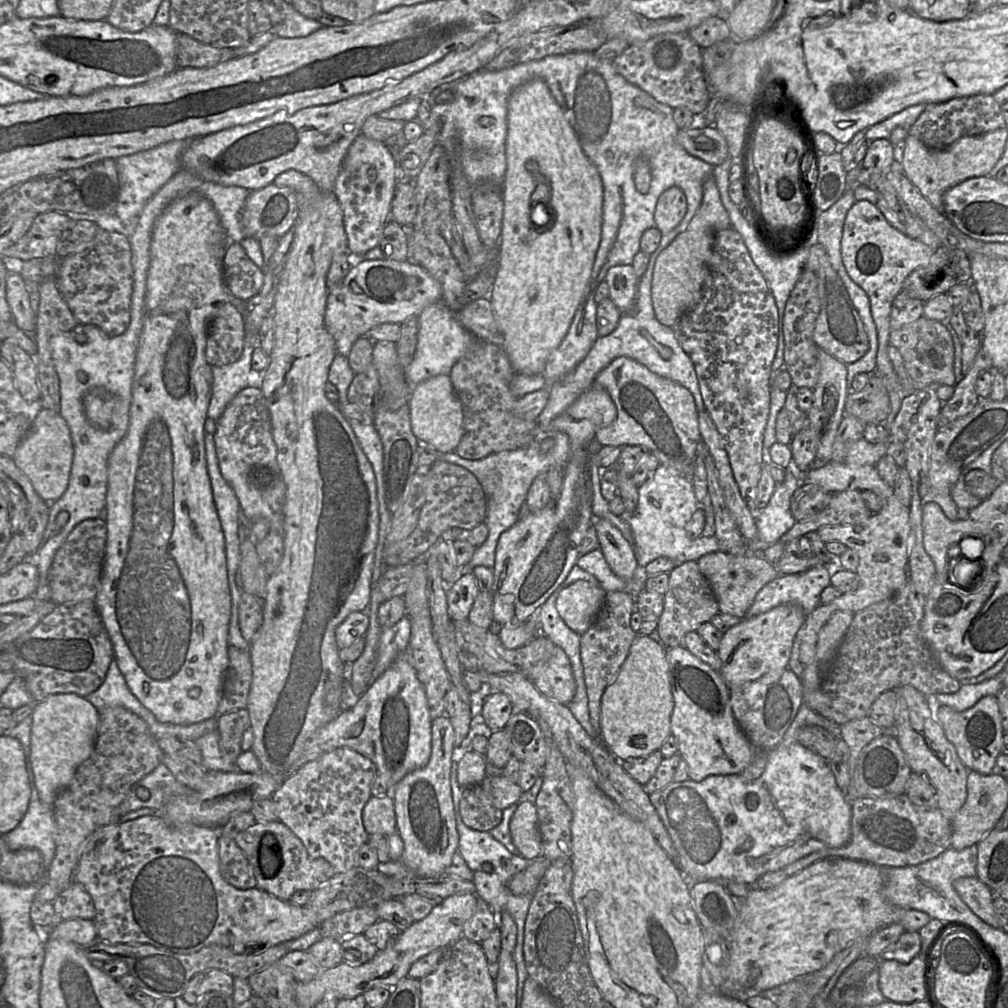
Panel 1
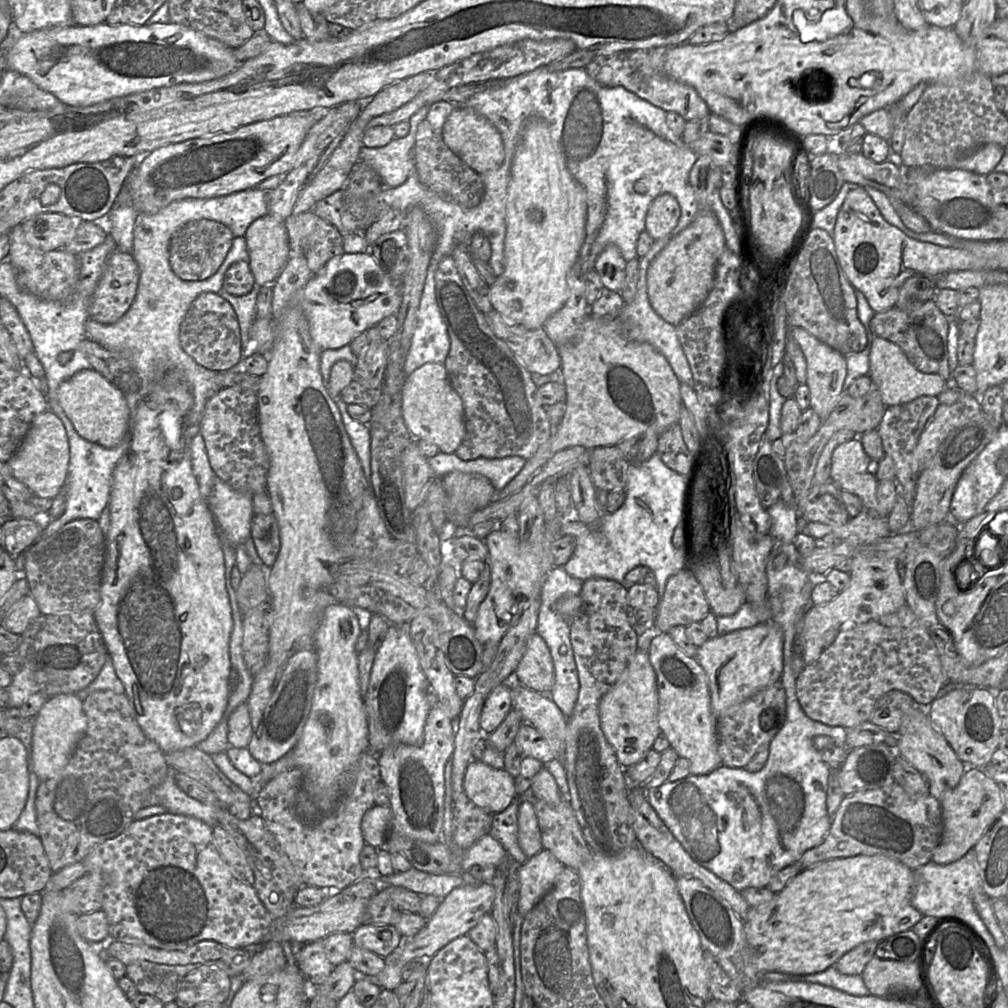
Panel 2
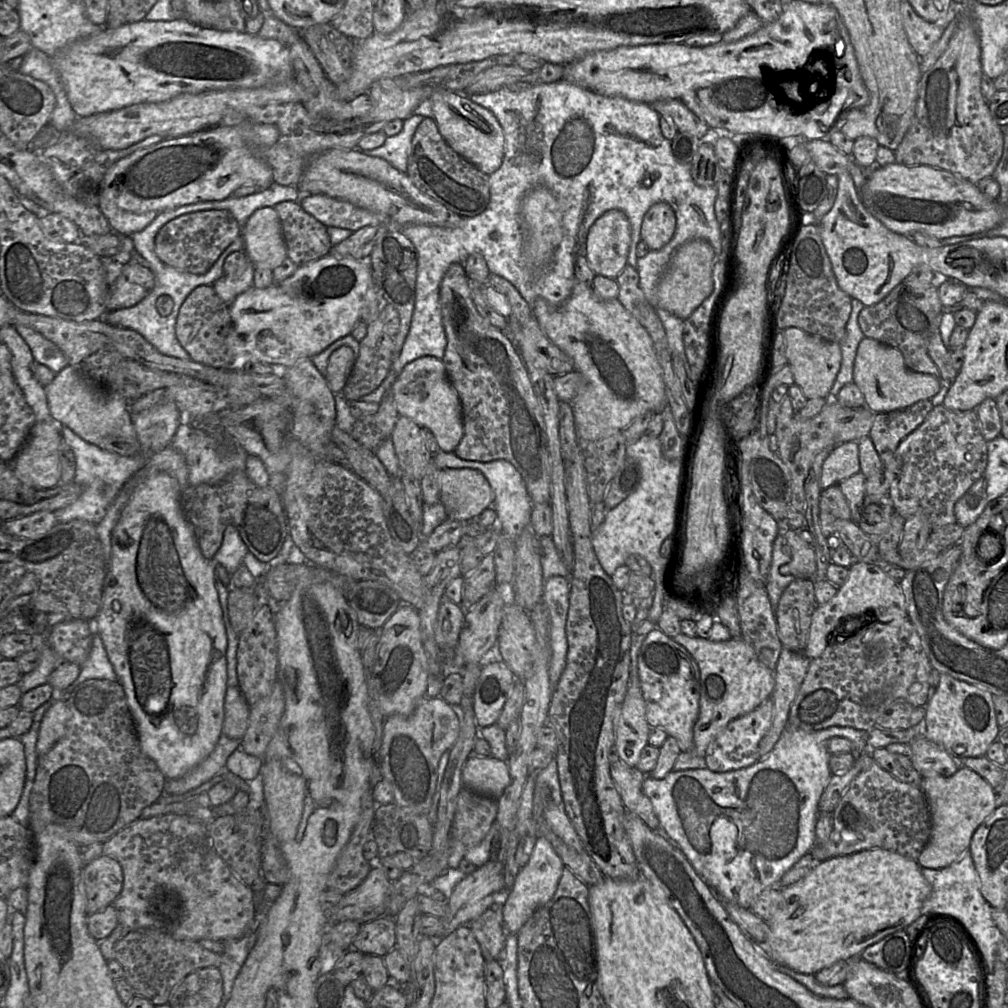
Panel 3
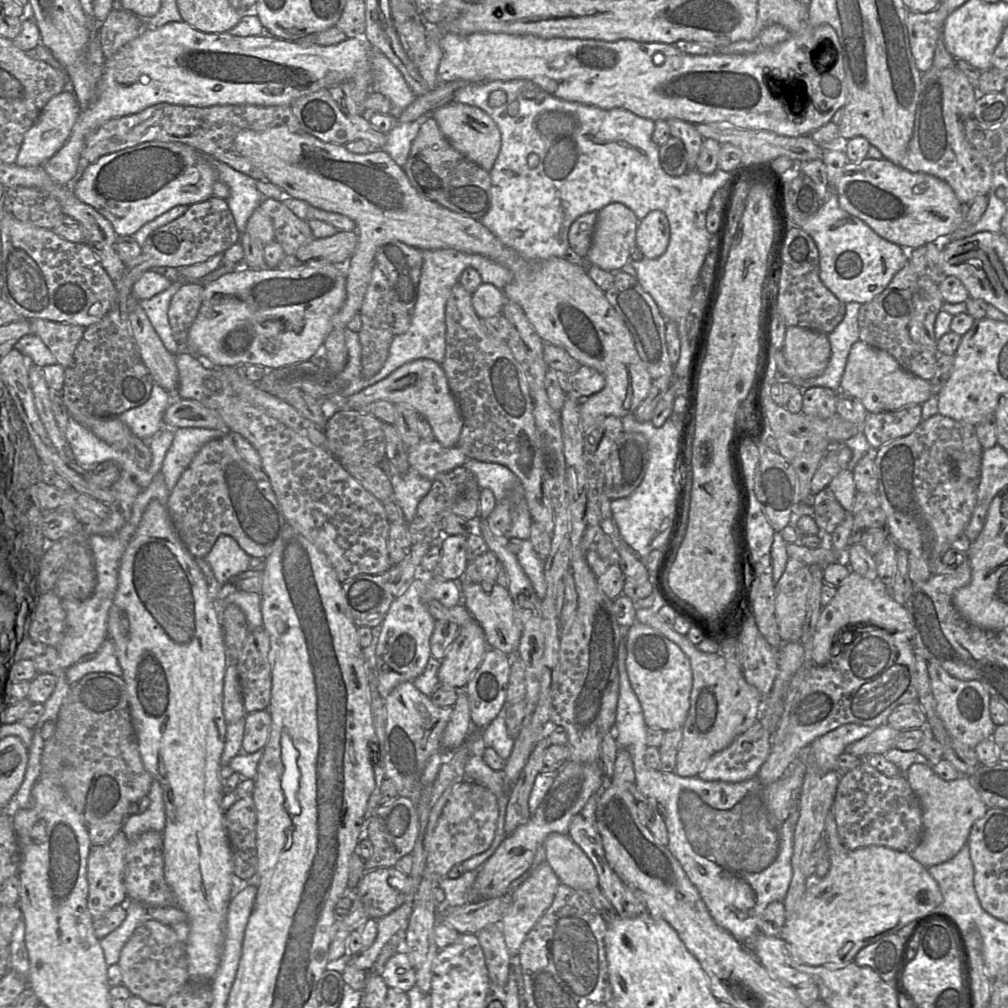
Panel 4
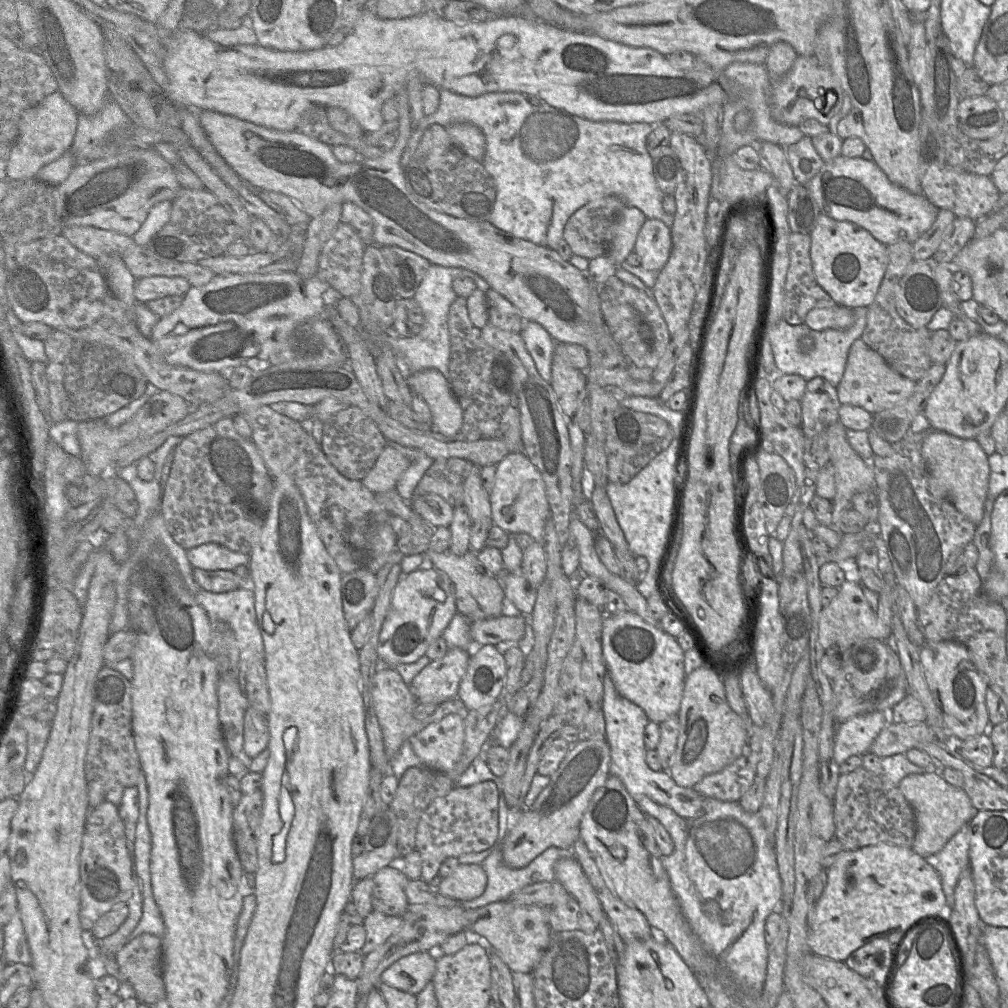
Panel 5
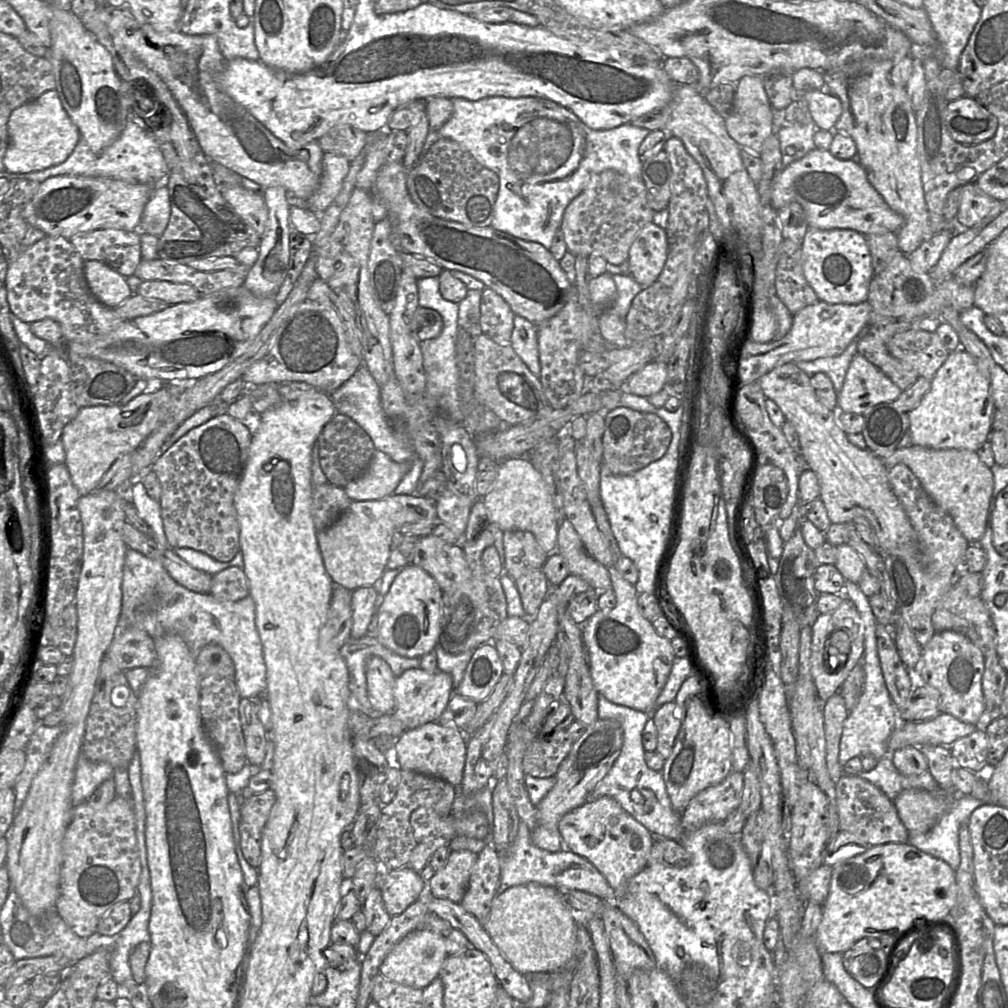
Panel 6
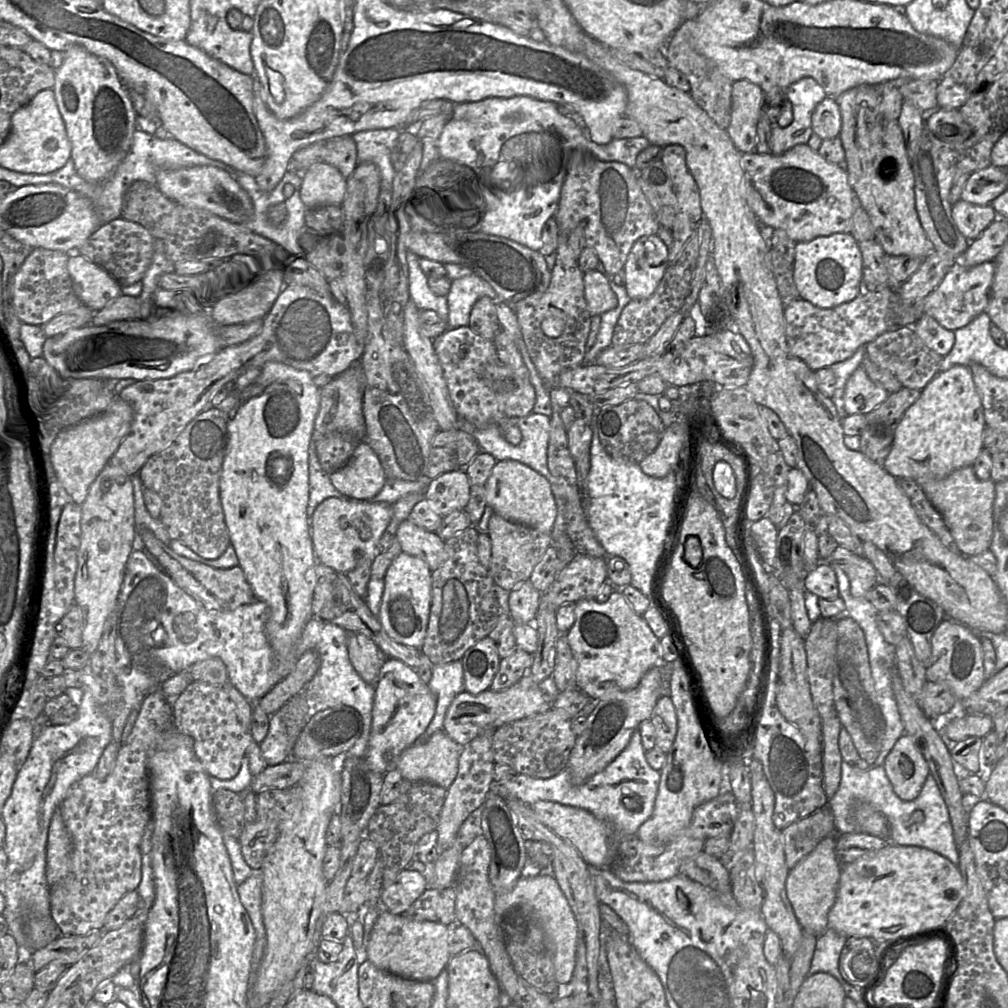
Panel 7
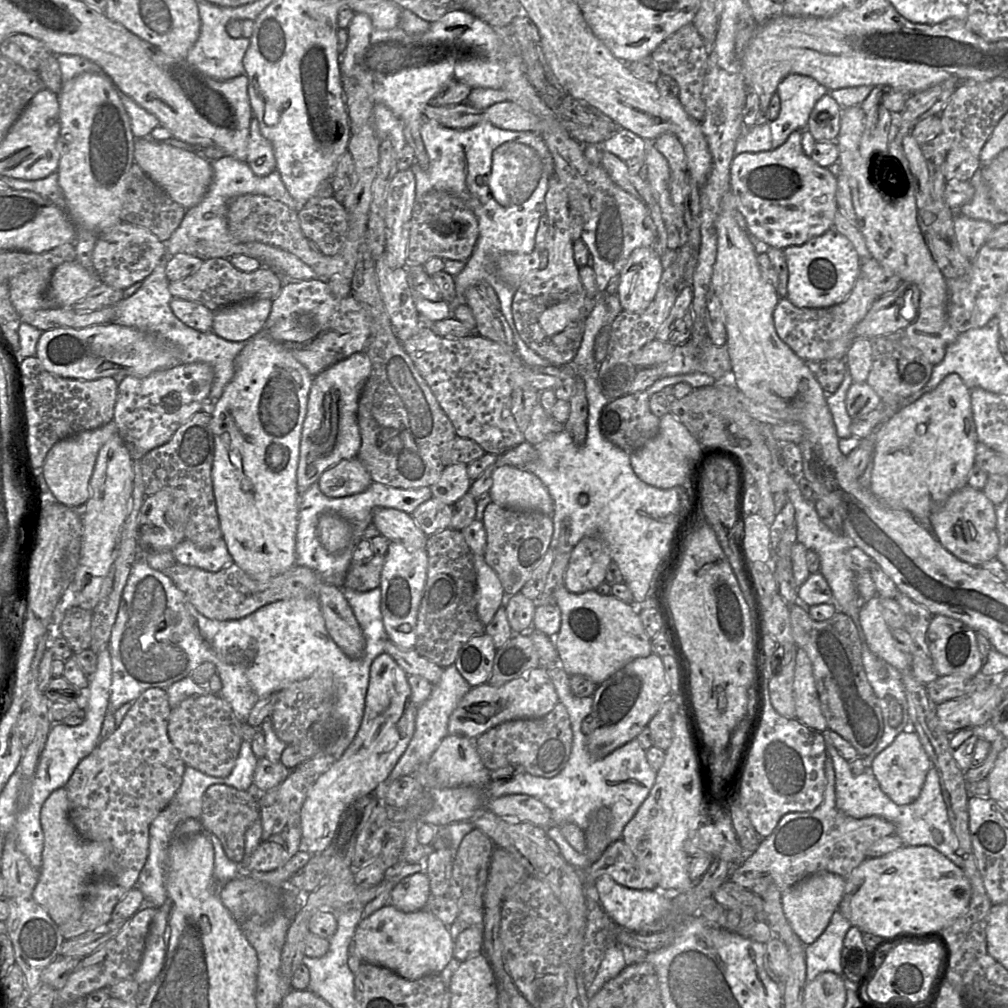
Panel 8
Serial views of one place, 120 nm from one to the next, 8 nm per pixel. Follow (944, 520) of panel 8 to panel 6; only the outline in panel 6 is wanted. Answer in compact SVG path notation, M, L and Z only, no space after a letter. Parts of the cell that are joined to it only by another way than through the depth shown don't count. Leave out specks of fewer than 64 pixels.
M909 445L907 447L902 447L902 448L896 448L890 455L880 457L882 462L887 466L891 467L895 464L898 463L903 463L905 464L916 476L916 478L919 480L922 488L926 492L926 494L946 513L948 513L958 530L961 532L961 534L965 537L965 539L970 543L970 544L976 544L980 541L982 536L984 535L985 529L986 529L986 524L987 524L987 512L989 508L989 503L990 499L992 496L993 492L993 475L989 467L987 467L980 459L979 456L975 451L969 451L965 449L933 449L933 448L928 448L928 447L923 447L919 445Z

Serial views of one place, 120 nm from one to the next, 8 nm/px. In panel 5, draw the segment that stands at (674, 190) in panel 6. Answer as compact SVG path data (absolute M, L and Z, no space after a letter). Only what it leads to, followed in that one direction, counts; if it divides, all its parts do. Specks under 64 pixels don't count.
M671 132L669 146L679 157L682 178L674 192L676 212L671 226L670 258L659 271L651 292L667 324L671 338L682 327L688 325L694 297L706 266L709 247L704 237L704 227L712 185L712 160L698 138L687 134Z

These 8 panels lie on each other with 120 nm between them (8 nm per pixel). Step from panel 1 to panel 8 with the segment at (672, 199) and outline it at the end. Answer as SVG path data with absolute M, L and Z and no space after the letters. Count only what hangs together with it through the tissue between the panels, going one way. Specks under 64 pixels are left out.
M652 247L636 248L628 257L619 277L616 295L623 310L645 310L653 301L664 268Z

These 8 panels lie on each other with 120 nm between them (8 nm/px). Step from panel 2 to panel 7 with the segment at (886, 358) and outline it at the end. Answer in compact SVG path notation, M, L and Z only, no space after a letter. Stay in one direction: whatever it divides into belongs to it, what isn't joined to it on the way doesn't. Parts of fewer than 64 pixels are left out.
M863 366L848 378L844 389L844 410L847 415L866 415L886 400L889 393L873 382Z

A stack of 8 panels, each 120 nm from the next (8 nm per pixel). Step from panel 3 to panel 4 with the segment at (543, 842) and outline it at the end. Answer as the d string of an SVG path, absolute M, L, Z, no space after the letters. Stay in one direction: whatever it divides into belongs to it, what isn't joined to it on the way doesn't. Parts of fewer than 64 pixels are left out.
M547 861L541 863L520 886L511 891L512 902L500 923L505 944L511 956L516 957L526 935L551 906L560 881Z

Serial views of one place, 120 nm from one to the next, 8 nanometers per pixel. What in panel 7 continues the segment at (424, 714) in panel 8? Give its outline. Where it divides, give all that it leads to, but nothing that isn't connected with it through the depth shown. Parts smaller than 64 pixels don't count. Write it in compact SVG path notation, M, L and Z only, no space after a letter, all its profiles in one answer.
M461 659L433 665L432 677L428 685L436 698L436 710L422 738L428 738L443 730L444 719L450 704L459 693L465 691Z

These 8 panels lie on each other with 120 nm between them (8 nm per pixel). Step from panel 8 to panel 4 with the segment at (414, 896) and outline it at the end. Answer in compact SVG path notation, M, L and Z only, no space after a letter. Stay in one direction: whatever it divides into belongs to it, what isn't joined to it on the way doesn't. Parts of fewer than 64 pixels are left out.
M379 867L366 872L354 891L369 918L378 920L393 912L404 896L388 882L389 869Z

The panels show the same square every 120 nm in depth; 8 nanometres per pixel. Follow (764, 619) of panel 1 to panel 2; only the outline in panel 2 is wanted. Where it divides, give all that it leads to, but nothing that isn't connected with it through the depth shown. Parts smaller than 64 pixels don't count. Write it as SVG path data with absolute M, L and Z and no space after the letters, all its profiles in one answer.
M769 620L750 628L718 635L708 639L698 647L696 659L706 672L711 697L711 709L717 719L729 708L744 702L761 689L780 680L783 670L783 643L784 634L781 627Z

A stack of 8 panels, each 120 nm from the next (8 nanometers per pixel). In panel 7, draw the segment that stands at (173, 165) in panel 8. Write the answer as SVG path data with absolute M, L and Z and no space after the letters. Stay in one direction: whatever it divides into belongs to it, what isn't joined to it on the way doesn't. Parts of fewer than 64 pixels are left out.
M214 166L159 170L156 174L156 185L166 197L177 204L204 209L234 223L245 223L254 212L251 198L235 178Z

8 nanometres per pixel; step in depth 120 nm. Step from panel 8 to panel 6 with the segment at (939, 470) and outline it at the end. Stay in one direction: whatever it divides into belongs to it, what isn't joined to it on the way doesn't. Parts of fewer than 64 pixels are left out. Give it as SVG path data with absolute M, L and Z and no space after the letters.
M959 348L950 352L947 360L932 377L929 390L910 412L908 427L910 443L933 449L953 448L976 451L983 442L989 440L994 412L989 380L982 374L975 359L966 350Z

